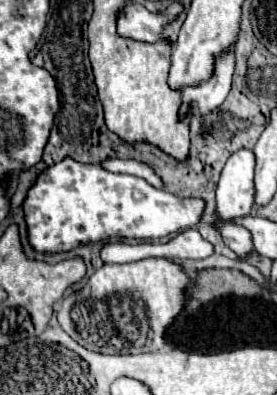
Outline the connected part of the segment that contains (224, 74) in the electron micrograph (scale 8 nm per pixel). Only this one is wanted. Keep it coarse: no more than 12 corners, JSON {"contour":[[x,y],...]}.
{"contour":[[234,48],[202,86],[182,90],[180,116],[206,116],[230,92]]}

